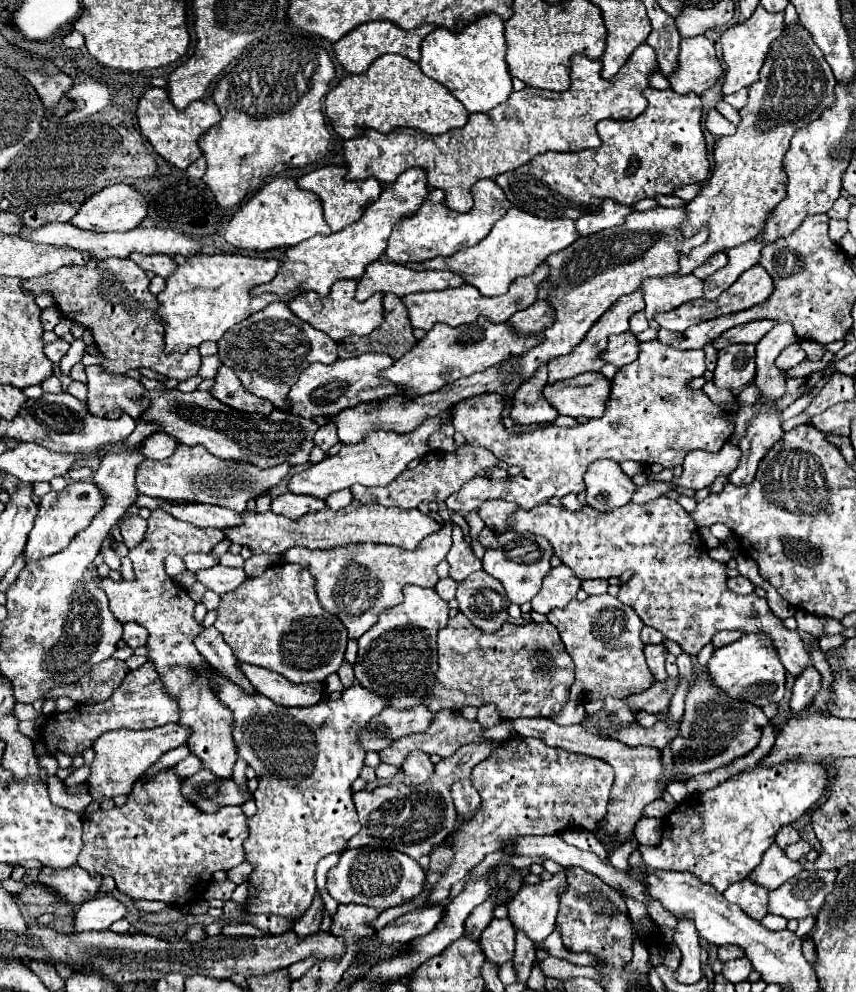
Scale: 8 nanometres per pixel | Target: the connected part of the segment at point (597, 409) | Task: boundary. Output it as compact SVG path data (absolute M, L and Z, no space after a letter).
M586 373L568 381L548 383L542 387L542 395L560 415L590 419L604 413L608 383L600 373Z

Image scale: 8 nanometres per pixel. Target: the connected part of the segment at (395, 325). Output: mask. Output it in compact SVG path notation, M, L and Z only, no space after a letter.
M384 295L384 321L378 329L364 337L346 337L338 343L338 357L348 359L362 353L390 353L400 359L416 345L412 335L412 325L408 321L408 311L400 297Z

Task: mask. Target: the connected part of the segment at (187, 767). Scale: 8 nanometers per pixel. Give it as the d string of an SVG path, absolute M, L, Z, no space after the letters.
M188 755L188 757L182 759L176 767L172 767L172 771L174 771L178 777L190 777L190 775L194 775L196 771L200 771L200 761L196 761L196 757Z

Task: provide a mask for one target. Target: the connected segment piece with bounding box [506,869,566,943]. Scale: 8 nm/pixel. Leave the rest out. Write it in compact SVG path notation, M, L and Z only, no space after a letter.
M566 869L550 881L524 885L506 905L512 927L524 931L534 943L544 941L556 927L556 909L560 903L560 889L564 889L564 871Z

